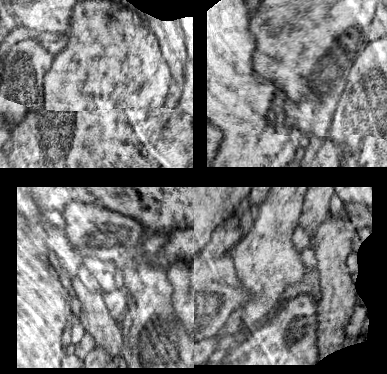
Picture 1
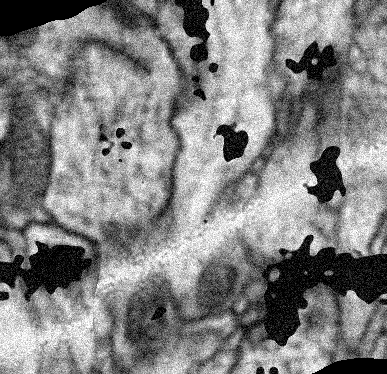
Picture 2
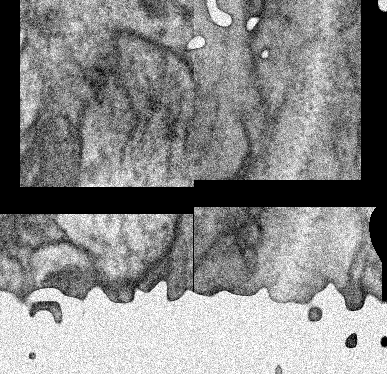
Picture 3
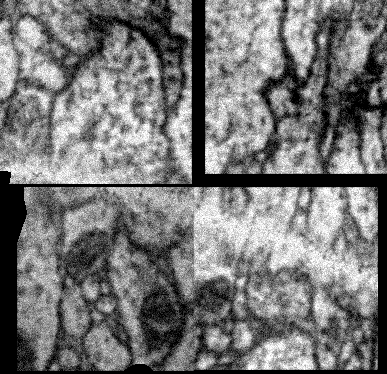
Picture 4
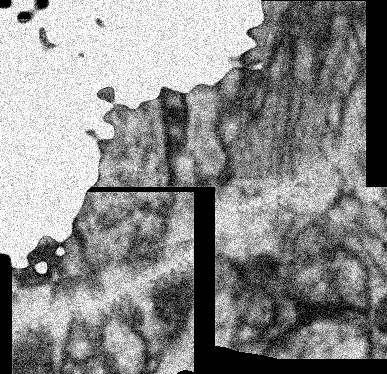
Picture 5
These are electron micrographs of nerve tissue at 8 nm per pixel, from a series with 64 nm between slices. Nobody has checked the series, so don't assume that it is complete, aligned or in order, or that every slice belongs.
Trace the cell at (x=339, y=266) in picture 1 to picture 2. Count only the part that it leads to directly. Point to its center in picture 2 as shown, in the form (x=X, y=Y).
(x=362, y=213)

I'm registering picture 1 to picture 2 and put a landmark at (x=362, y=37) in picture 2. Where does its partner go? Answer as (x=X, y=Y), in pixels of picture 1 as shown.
(x=385, y=16)

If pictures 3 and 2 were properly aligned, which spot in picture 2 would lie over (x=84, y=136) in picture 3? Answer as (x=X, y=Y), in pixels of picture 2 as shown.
(x=56, y=150)

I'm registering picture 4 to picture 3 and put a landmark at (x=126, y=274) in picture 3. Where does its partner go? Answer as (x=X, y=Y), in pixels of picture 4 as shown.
(x=159, y=234)

